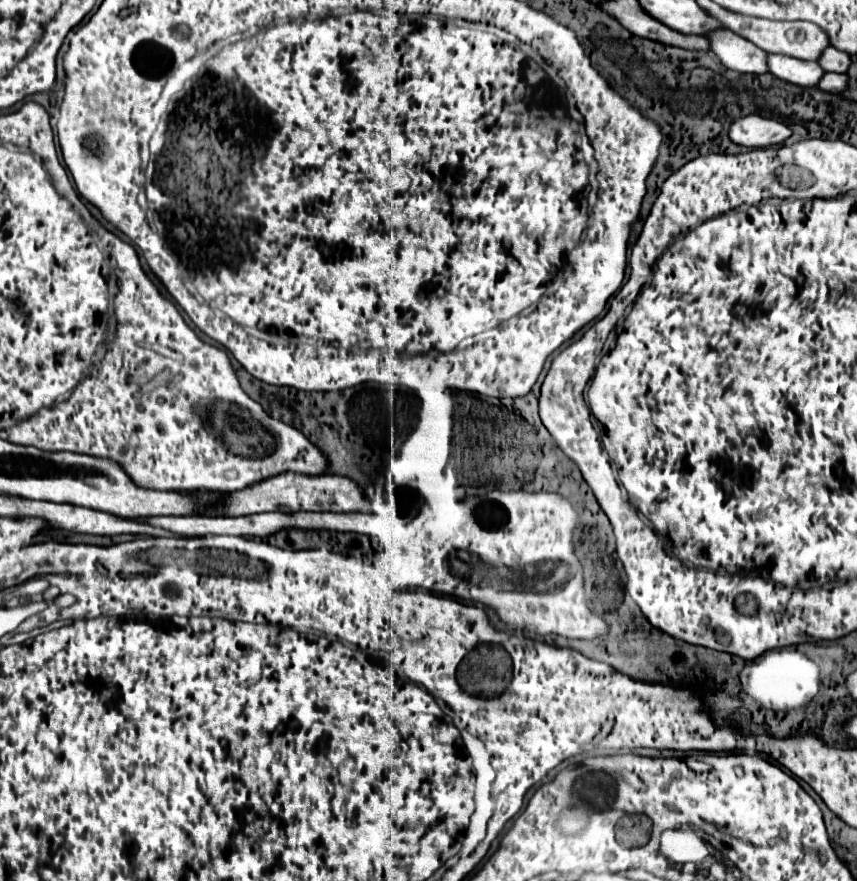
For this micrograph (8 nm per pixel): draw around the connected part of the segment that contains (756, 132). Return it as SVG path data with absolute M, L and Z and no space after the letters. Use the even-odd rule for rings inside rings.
M748 115L732 123L730 127L730 139L744 147L770 147L780 145L792 135L792 129L788 129L784 123L760 117L760 115Z

